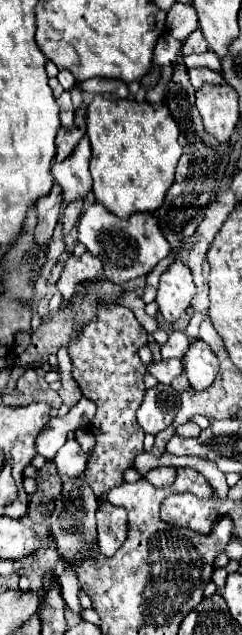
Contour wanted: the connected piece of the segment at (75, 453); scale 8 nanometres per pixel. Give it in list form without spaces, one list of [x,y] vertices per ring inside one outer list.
[[[68,439],[64,447],[60,447],[60,451],[56,453],[54,463],[58,467],[58,473],[68,475],[68,477],[80,477],[86,469],[88,455],[80,449],[76,439]]]

